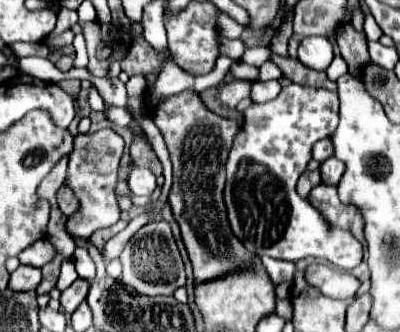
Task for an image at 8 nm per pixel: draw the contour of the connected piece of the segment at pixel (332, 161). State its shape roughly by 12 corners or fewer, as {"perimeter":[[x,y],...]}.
{"perimeter":[[335,157],[319,169],[325,185],[337,185],[345,165]]}

